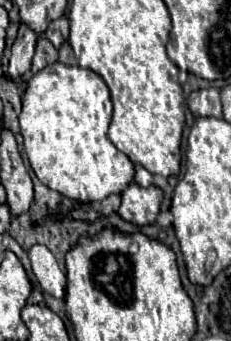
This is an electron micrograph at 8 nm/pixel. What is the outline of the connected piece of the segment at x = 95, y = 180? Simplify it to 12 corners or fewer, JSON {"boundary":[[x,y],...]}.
{"boundary":[[53,62],[21,102],[47,188],[95,204],[133,182],[99,74]]}

